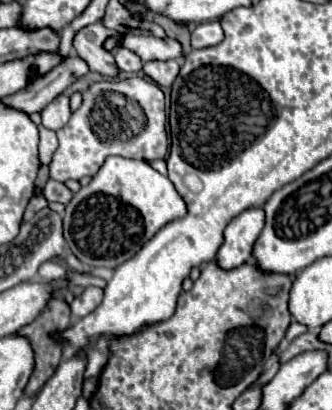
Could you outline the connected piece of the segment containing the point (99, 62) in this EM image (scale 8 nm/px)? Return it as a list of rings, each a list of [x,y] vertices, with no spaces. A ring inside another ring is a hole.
[[[91,23],[75,33],[73,47],[79,53],[79,57],[83,57],[87,61],[91,71],[97,71],[97,73],[109,75],[109,77],[117,77],[119,69],[115,67],[115,59],[113,59],[111,51],[105,51],[105,47],[101,47],[101,43],[105,43],[105,39],[109,39],[109,35],[121,35],[121,33],[107,29],[103,23]]]

